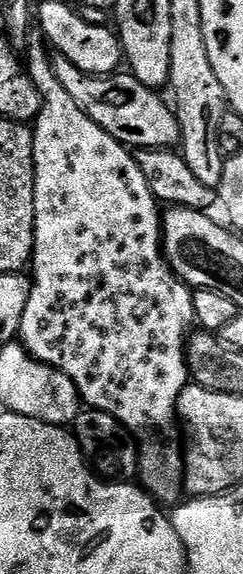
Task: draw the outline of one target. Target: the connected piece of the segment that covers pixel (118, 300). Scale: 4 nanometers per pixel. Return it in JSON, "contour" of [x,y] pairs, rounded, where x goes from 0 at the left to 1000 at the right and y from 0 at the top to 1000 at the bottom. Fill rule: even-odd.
{"contour":[[[169,66],[119,70],[103,84],[99,115],[119,129],[132,148],[156,157],[169,172],[156,197],[132,209],[140,230],[140,449],[132,453],[132,498],[115,531],[99,531],[91,557],[74,568],[70,589],[107,617],[255,646],[296,664],[296,671],[321,679],[325,697],[366,714],[424,716],[457,723],[481,737],[523,753],[551,756],[568,770],[568,834],[588,857],[613,859],[638,871],[683,869],[700,862],[700,814],[683,808],[683,772],[667,767],[667,756],[724,737],[724,707],[741,685],[774,672],[774,648],[761,627],[761,594],[798,552],[798,516],[786,502],[770,500],[712,472],[683,455],[683,446],[658,429],[667,420],[667,397],[658,394],[658,355],[609,329],[609,315],[593,315],[593,301],[560,287],[539,258],[506,256],[477,239],[461,239],[395,211],[379,211],[350,200],[329,186],[280,169],[263,148],[230,134],[222,105],[193,77]]]}

